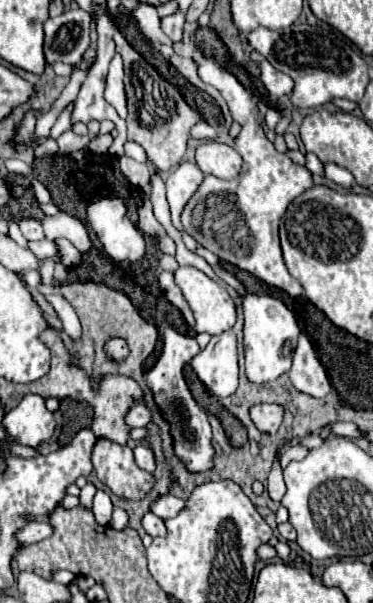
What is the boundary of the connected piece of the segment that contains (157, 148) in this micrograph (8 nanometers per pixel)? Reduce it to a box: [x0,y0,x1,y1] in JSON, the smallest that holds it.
[115,35,201,169]

